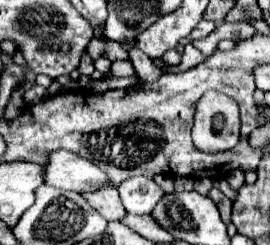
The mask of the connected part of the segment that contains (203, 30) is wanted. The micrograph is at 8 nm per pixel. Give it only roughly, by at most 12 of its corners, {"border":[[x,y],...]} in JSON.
{"border":[[202,20],[188,38],[179,43],[187,45],[208,36],[216,26],[214,22]]}

